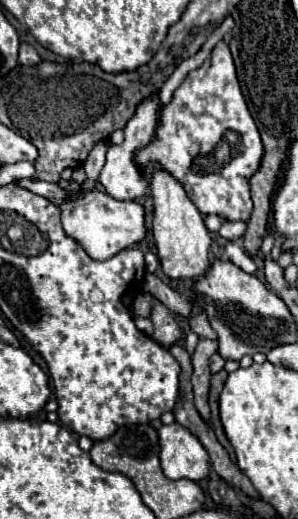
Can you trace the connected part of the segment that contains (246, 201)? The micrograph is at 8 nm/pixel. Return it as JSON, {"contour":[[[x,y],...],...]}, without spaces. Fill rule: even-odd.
{"contour":[[[218,41],[212,57],[206,65],[190,71],[184,83],[176,89],[172,101],[160,113],[160,125],[156,131],[158,139],[154,139],[146,149],[138,151],[136,161],[144,167],[162,167],[170,171],[186,189],[188,197],[194,205],[204,213],[216,213],[226,217],[228,221],[248,221],[252,211],[250,199],[250,177],[260,169],[260,159],[264,153],[264,145],[258,133],[258,127],[246,107],[246,99],[240,91],[236,67],[232,53],[224,41]]]}

